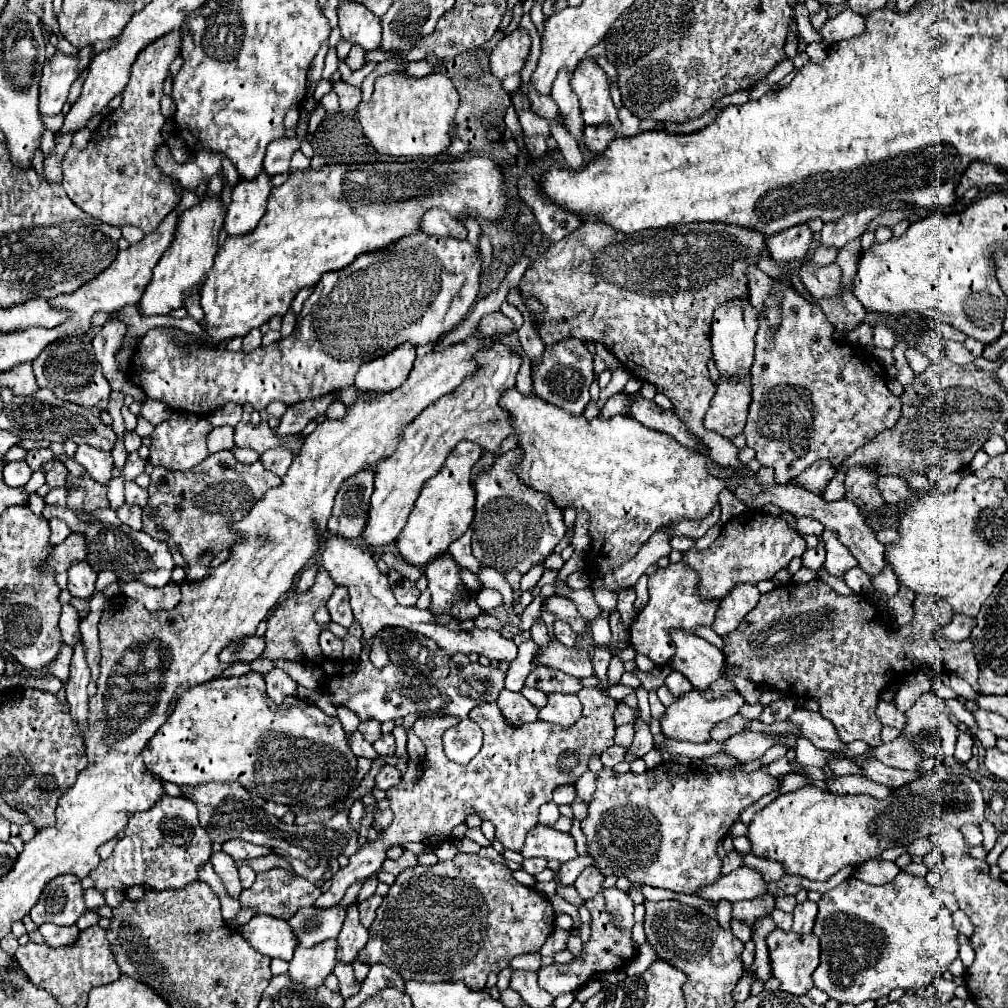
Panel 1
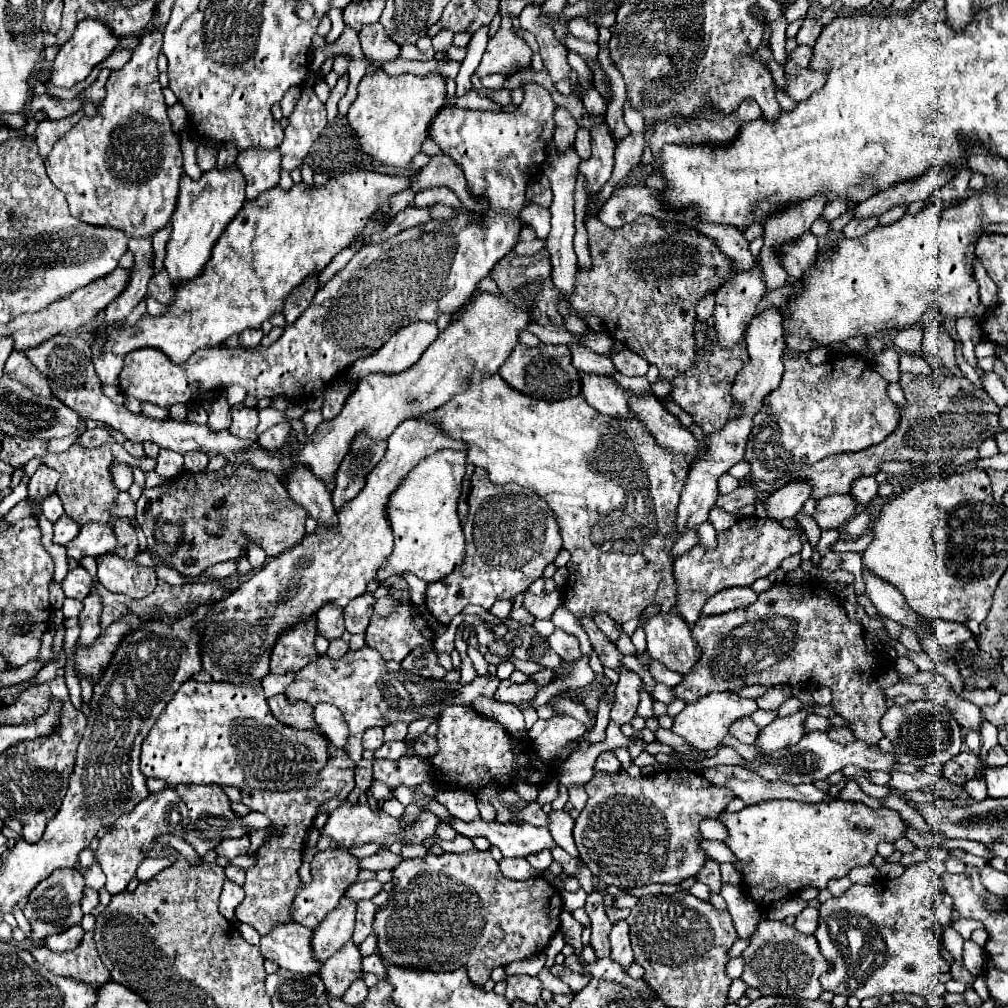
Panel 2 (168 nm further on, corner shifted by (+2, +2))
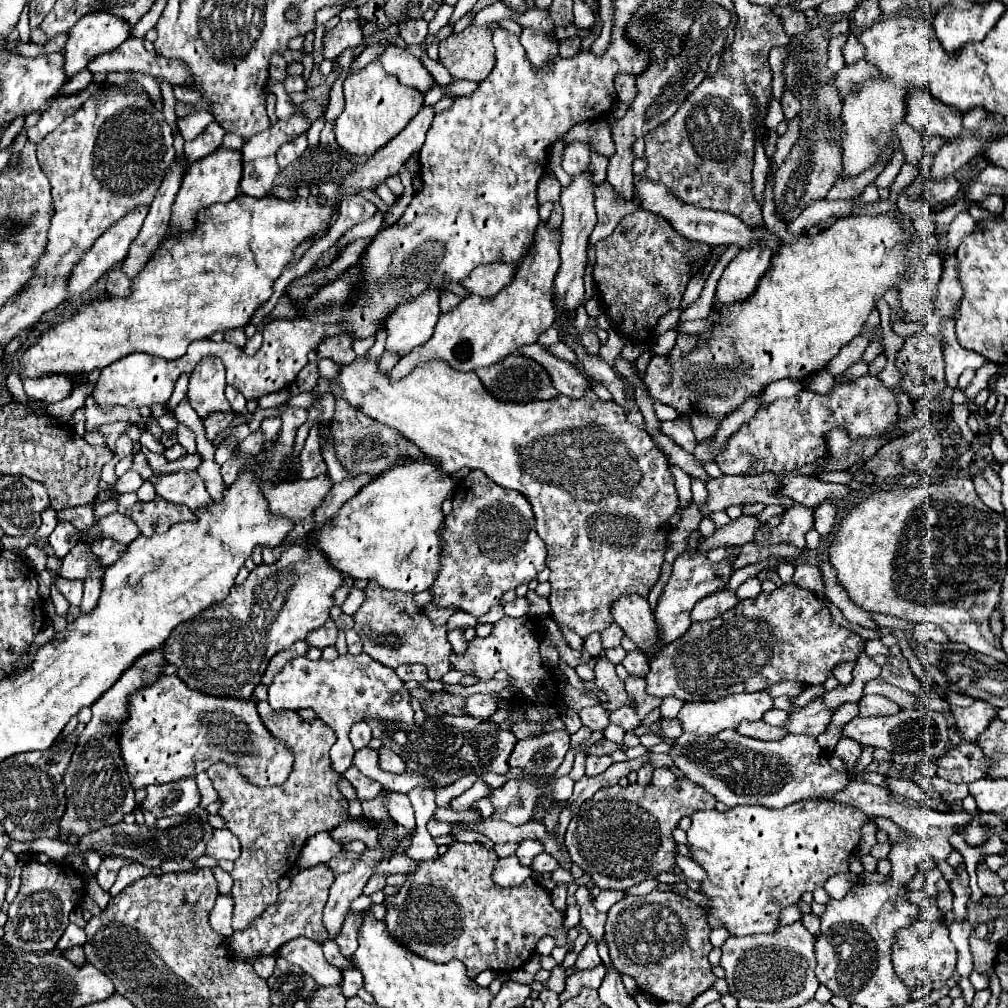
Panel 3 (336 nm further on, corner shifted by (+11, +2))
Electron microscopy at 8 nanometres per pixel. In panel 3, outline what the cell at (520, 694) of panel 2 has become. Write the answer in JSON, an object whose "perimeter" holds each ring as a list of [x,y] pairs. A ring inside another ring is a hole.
{"perimeter":[[[476,693],[466,699],[466,713],[472,717],[492,717],[498,711],[500,697],[496,693]]]}

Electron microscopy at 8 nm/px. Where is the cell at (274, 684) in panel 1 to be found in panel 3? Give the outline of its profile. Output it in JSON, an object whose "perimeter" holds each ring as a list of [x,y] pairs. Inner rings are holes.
{"perimeter":[[[258,701],[256,707],[272,735],[284,739],[294,751],[296,763],[288,781],[278,787],[254,787],[234,767],[224,763],[212,765],[206,771],[218,791],[218,797],[224,801],[218,815],[224,817],[226,827],[242,845],[242,853],[234,861],[234,871],[230,873],[234,879],[234,931],[244,931],[244,927],[248,927],[248,923],[264,911],[264,907],[276,903],[276,895],[280,893],[278,881],[294,869],[306,839],[320,831],[332,831],[338,827],[340,817],[348,815],[348,801],[338,789],[342,775],[332,769],[328,755],[336,741],[332,729],[322,719],[306,721],[296,711],[272,711],[266,701]]]}

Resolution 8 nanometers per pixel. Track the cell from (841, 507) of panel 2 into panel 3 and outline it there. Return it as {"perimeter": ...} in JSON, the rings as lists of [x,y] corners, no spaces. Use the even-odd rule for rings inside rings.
{"perimeter":[[[792,507],[784,513],[782,523],[774,529],[770,527],[762,527],[756,533],[754,541],[760,543],[782,543],[782,541],[790,541],[792,545],[796,545],[798,549],[804,549],[806,545],[806,533],[814,527],[814,509],[812,507]]]}

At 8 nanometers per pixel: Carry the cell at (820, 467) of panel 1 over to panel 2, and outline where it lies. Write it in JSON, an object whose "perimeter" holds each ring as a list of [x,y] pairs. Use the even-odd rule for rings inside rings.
{"perimeter":[[[789,483],[789,487],[781,487],[781,491],[769,495],[765,503],[767,517],[773,521],[783,521],[787,517],[791,519],[797,511],[801,511],[807,499],[809,499],[807,483]]]}

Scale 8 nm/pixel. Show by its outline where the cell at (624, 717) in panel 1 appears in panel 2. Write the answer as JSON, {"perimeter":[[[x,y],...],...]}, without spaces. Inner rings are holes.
{"perimeter":[[[623,669],[617,689],[615,689],[615,697],[617,697],[615,707],[611,711],[611,719],[615,723],[623,725],[635,717],[637,707],[639,707],[639,689],[641,689],[641,679],[635,673]]]}

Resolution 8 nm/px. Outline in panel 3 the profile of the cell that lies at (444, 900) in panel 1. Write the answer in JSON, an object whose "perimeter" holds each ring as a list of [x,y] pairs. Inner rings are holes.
{"perimeter":[[[452,843],[452,845],[448,847],[448,851],[446,851],[444,855],[440,855],[438,859],[418,861],[418,863],[416,863],[416,869],[414,869],[412,873],[406,873],[406,881],[404,881],[402,887],[398,887],[398,893],[394,893],[394,895],[390,895],[390,897],[384,899],[384,905],[386,905],[384,923],[386,923],[386,927],[388,927],[388,933],[390,933],[400,945],[408,947],[412,953],[416,953],[416,955],[420,955],[420,957],[424,957],[424,959],[428,959],[428,961],[434,961],[434,963],[446,963],[446,961],[452,961],[452,959],[462,961],[462,963],[466,965],[466,971],[468,971],[466,975],[468,975],[470,979],[476,979],[476,975],[482,973],[482,971],[486,971],[486,969],[492,969],[492,971],[506,971],[506,969],[508,969],[508,971],[514,971],[514,969],[520,969],[520,967],[534,955],[536,943],[538,943],[538,939],[544,937],[544,935],[552,935],[552,937],[556,937],[556,943],[558,943],[558,945],[564,945],[564,943],[566,943],[566,933],[564,933],[564,929],[562,929],[562,919],[564,919],[564,915],[558,913],[558,911],[552,907],[550,893],[548,893],[540,883],[536,883],[534,879],[526,879],[520,887],[500,887],[500,885],[496,885],[496,883],[492,881],[492,877],[490,877],[492,867],[494,867],[496,861],[498,861],[496,853],[494,853],[492,849],[486,849],[486,847],[478,845],[478,843],[472,843],[472,845],[470,845],[470,843]]]}

